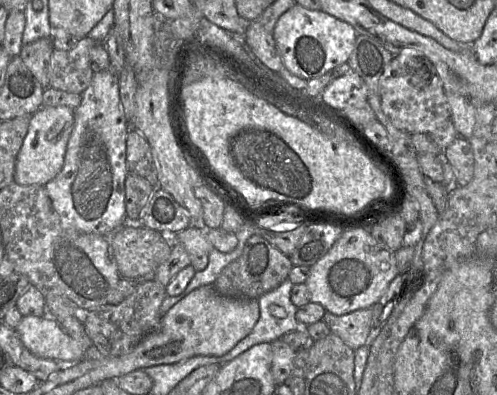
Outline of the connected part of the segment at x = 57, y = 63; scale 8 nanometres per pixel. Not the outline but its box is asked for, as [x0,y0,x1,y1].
[49,36,103,95]

